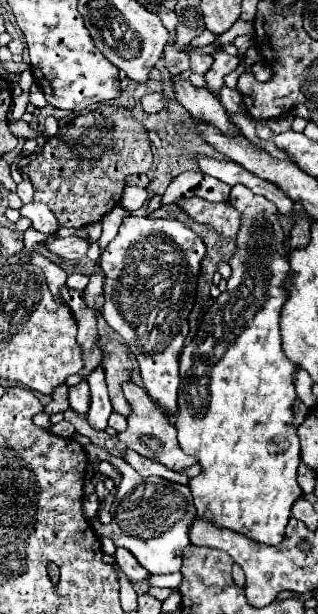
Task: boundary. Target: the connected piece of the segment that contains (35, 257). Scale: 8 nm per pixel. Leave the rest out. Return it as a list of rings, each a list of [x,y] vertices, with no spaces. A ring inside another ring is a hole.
[[[32,253],[32,261],[30,261],[30,263],[36,265],[36,267],[40,267],[40,269],[44,271],[48,287],[52,289],[52,293],[56,295],[56,299],[62,299],[60,289],[62,289],[62,285],[66,283],[66,273],[64,273],[64,269],[62,269],[60,265],[54,265],[50,259],[42,257],[40,253]]]

